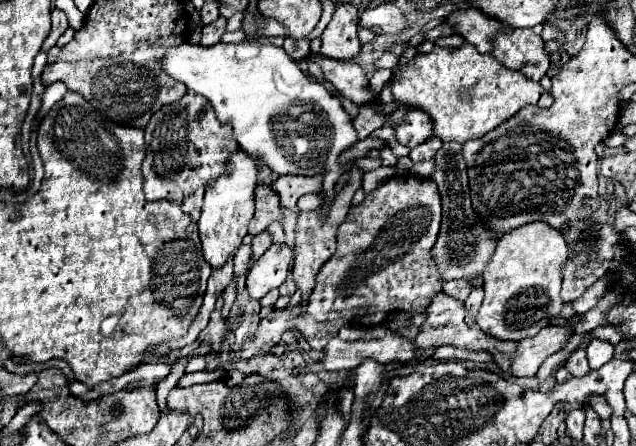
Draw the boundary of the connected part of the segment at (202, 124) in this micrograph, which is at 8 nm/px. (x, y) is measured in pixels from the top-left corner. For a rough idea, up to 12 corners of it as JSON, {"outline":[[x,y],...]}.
{"outline":[[164,105],[146,125],[148,201],[228,173],[232,129]]}

